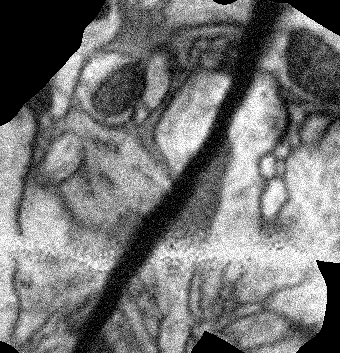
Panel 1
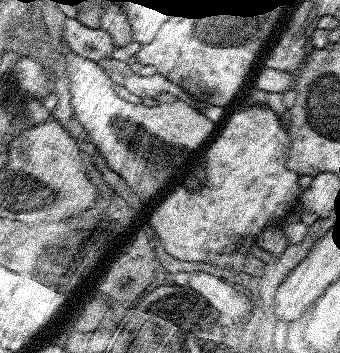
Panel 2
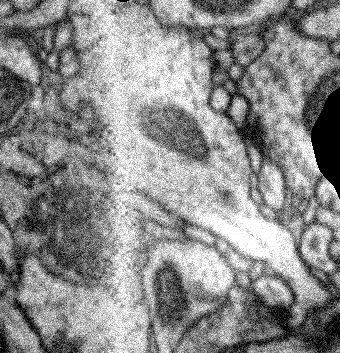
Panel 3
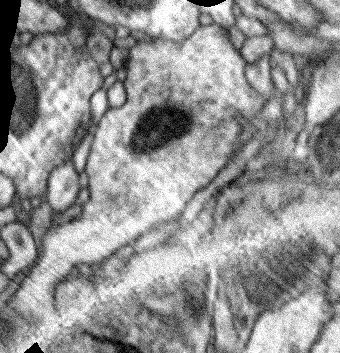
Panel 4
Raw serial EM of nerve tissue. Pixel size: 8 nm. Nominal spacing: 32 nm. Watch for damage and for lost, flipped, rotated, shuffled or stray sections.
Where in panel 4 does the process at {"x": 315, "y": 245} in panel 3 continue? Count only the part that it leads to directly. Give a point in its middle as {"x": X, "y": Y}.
{"x": 20, "y": 242}

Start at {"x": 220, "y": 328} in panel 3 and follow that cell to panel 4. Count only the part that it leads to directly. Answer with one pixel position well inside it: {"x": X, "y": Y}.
{"x": 116, "y": 314}

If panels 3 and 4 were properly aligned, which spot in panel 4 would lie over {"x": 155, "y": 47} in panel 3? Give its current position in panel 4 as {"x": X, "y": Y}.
{"x": 188, "y": 62}

